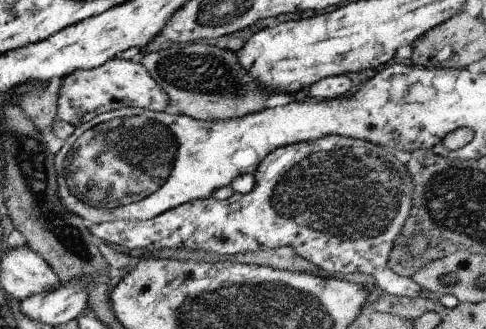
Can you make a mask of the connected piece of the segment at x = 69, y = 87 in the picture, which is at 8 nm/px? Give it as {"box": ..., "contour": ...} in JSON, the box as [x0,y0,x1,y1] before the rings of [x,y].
{"box":[57,58,169,128],"contour":[[[111,58],[97,68],[75,70],[59,79],[57,118],[74,128],[86,124],[99,114],[118,110],[120,107],[136,107],[147,111],[163,111],[169,102],[167,94],[149,76],[140,63]]]}

